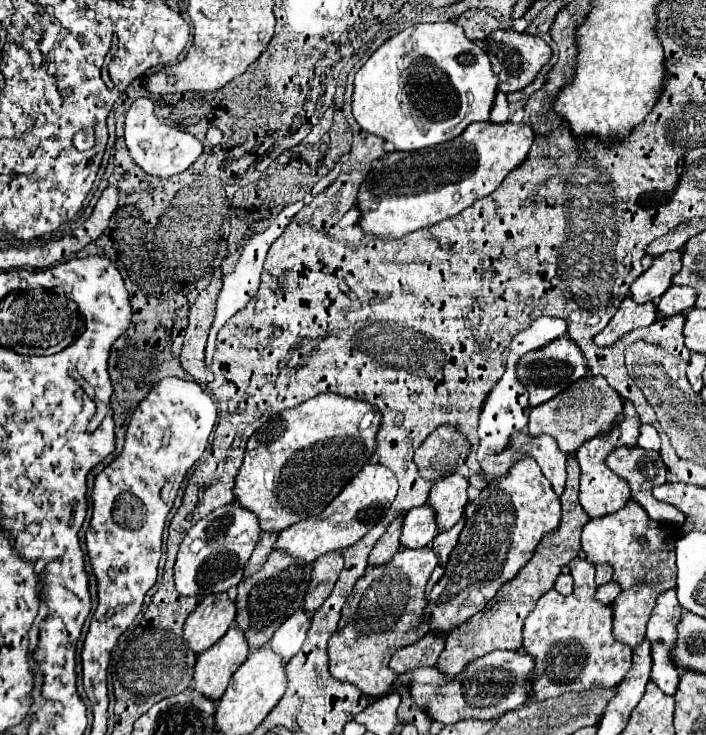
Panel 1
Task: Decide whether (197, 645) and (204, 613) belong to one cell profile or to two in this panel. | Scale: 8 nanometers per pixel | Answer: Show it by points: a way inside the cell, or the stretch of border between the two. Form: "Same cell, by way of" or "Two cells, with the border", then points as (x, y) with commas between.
Same cell, by way of (206, 630)

